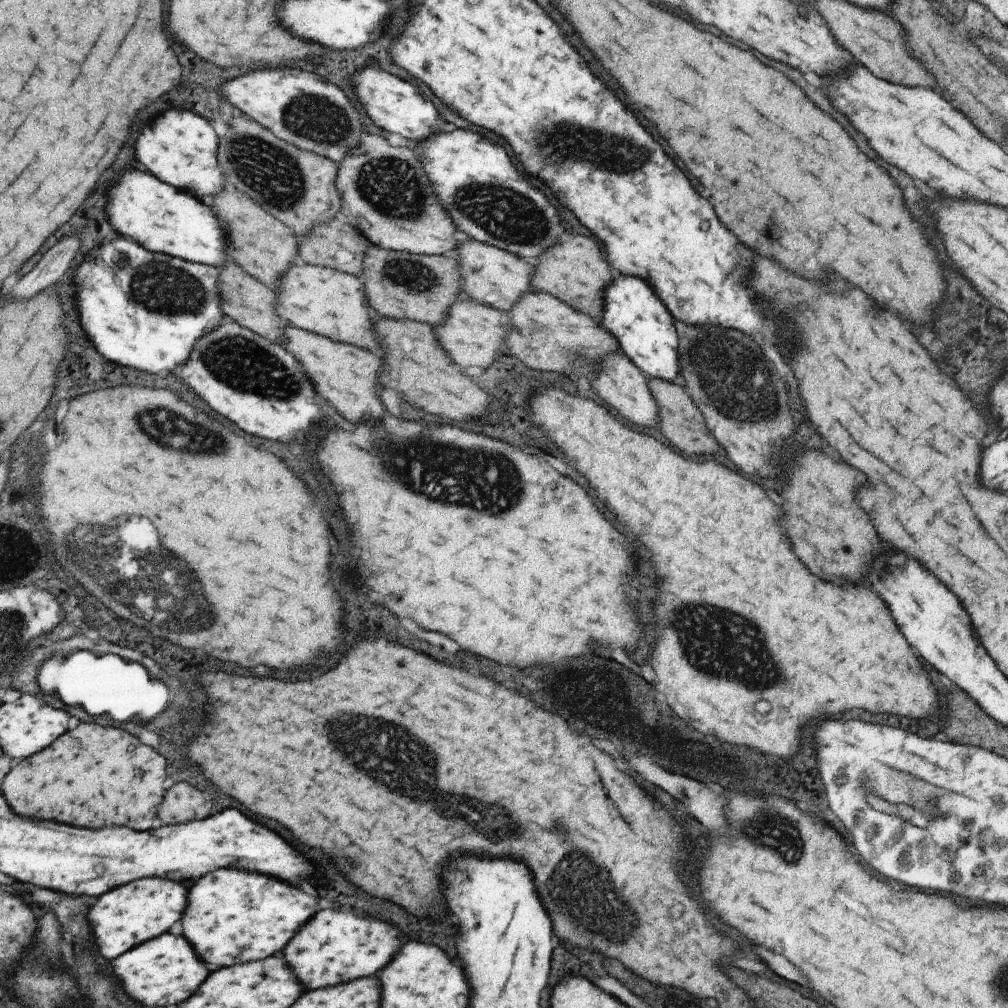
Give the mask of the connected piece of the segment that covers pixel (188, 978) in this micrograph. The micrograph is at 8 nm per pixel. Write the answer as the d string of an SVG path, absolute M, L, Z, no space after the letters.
M167 931L131 950L126 950L111 962L111 972L119 976L127 996L145 1006L173 1006L187 1000L207 978L205 964L195 956L193 948L177 931Z

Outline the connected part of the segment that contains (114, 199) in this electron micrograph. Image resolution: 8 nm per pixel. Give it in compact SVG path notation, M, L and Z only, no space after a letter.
M125 172L109 192L109 224L123 236L133 238L139 246L183 261L221 269L229 259L226 230L205 201L180 189L159 182L145 172Z

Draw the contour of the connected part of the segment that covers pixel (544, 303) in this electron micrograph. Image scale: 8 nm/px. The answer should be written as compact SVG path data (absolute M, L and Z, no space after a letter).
M529 290L507 314L511 329L504 341L505 349L531 370L556 372L565 378L574 374L579 382L591 386L596 367L604 357L619 352L617 340L602 328L598 320L576 312L545 292Z

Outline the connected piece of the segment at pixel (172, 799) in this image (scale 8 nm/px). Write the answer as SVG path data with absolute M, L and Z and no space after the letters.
M187 782L173 784L161 804L157 818L163 824L179 824L195 818L205 818L211 814L211 802L207 796L203 796L199 790L189 786Z

